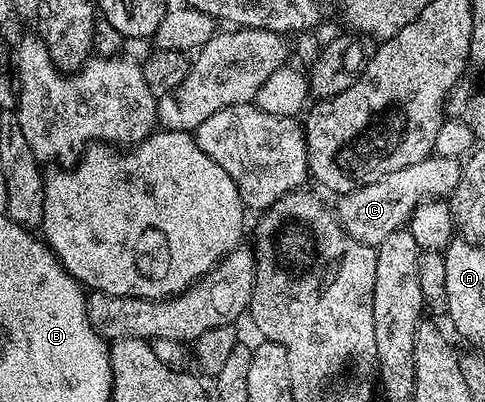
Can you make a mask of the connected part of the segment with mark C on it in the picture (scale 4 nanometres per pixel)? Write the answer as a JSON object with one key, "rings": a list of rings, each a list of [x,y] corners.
{"rings":[[[455,157],[423,158],[418,164],[398,168],[398,172],[390,172],[390,176],[382,176],[382,180],[374,184],[366,184],[343,195],[337,201],[340,203],[334,206],[334,213],[340,219],[344,231],[354,240],[375,248],[382,240],[386,240],[386,236],[390,236],[390,232],[405,229],[412,213],[423,202],[428,199],[444,200],[455,195],[461,169],[461,163]]]}

